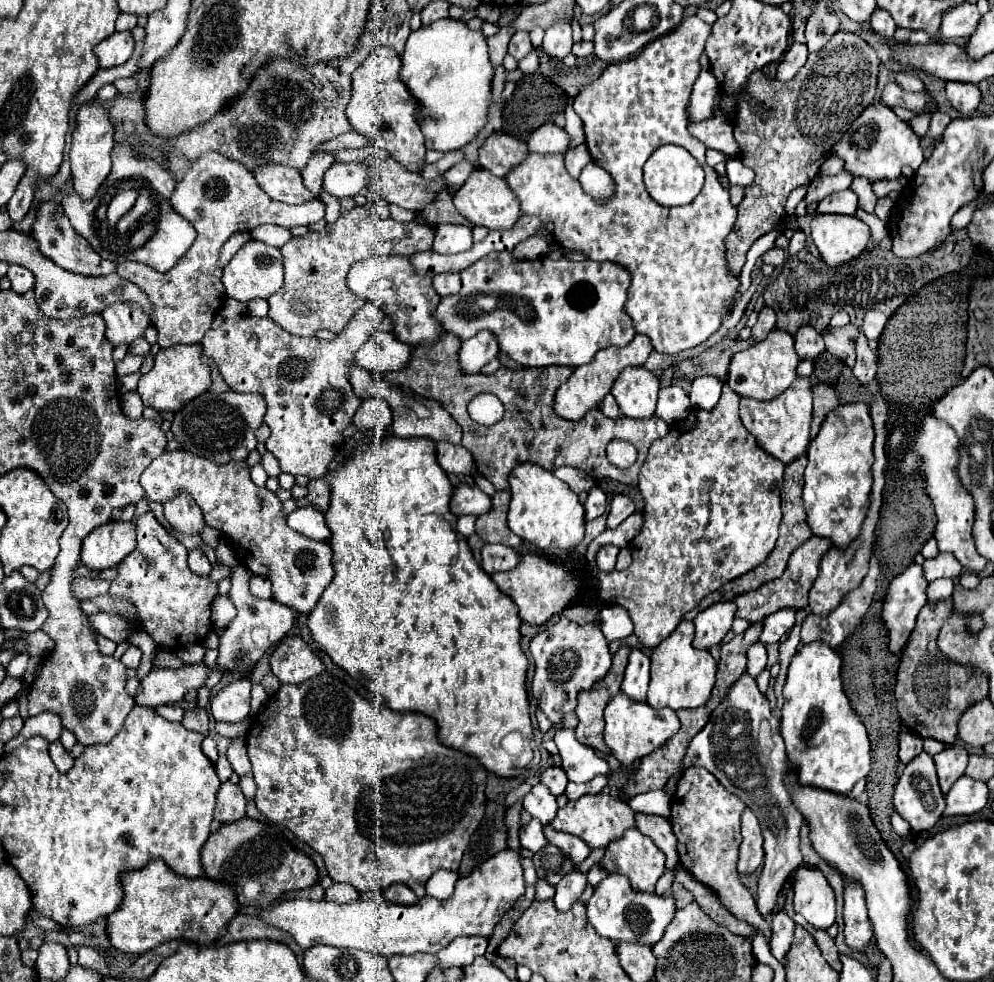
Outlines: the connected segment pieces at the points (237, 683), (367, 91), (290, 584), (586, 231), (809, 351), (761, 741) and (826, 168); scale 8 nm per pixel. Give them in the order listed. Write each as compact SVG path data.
M234 680L210 702L210 712L218 722L240 722L250 714L250 680Z
M376 46L368 54L368 58L360 64L360 68L352 74L352 98L346 106L346 116L354 130L370 138L372 144L388 150L394 156L394 160L398 160L404 168L416 172L422 168L426 146L422 130L414 120L418 104L414 104L410 92L402 88L398 72L400 72L400 56L396 54L396 50L388 46Z
M164 450L140 476L140 484L146 492L148 500L154 502L166 502L172 496L186 492L202 510L204 520L208 526L220 532L220 536L234 548L238 562L248 568L256 576L266 576L272 582L272 598L280 604L286 604L302 614L308 614L326 586L330 584L334 570L332 570L332 548L330 542L318 542L312 538L306 538L298 532L294 532L286 524L286 516L282 514L282 502L274 492L268 488L258 488L250 480L250 466L246 460L240 462L226 462L226 464L216 464L208 458L196 456L186 450Z
M698 16L682 20L674 32L650 42L636 58L610 64L602 76L584 86L574 100L574 110L584 122L586 146L590 156L600 164L614 180L614 192L606 202L598 202L582 190L574 178L558 178L558 154L530 154L522 168L514 168L506 178L508 186L520 198L524 214L540 216L544 224L554 226L556 242L582 250L590 260L614 262L630 272L632 284L626 300L626 312L630 314L636 332L646 334L654 344L654 350L662 354L678 354L686 348L694 348L710 338L722 324L722 314L730 312L728 300L738 288L738 278L730 274L724 254L724 240L736 220L736 208L730 204L728 190L718 182L718 174L712 168L704 168L706 182L702 192L686 206L666 208L654 204L644 186L643 166L654 148L666 144L683 146L692 136L688 132L686 104L692 86L700 74L700 56L704 50L710 24Z
M806 326L798 330L798 336L794 336L796 340L796 354L800 360L814 360L824 352L824 340L818 332L814 332L814 328Z
M742 674L728 690L726 698L716 706L716 710L710 714L708 724L692 738L688 752L684 756L684 764L682 768L690 768L690 766L704 766L708 772L712 772L720 784L736 794L740 800L744 800L748 804L748 808L756 814L760 828L762 828L762 836L764 837L764 863L758 878L758 896L756 896L756 908L762 916L770 916L776 910L776 900L778 900L778 892L782 890L786 878L802 866L802 854L798 850L798 834L800 828L804 824L804 816L800 814L800 810L794 806L792 796L784 784L784 776L788 774L788 760L786 760L786 752L784 752L784 742L782 736L778 734L778 724L780 720L772 714L768 698L764 694L760 694L756 680L752 676Z
M832 154L824 164L822 164L822 168L820 168L820 174L826 174L826 176L834 176L834 174L838 174L838 172L842 172L844 170L844 160L840 158L840 156L836 156L836 154Z

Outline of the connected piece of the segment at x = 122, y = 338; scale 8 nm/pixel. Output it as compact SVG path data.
M130 302L112 304L102 312L106 322L106 338L112 346L128 346L132 340L142 338L144 330L150 326L150 318Z

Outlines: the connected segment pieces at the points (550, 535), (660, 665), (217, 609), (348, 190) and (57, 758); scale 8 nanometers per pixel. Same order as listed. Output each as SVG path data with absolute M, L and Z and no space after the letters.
M534 462L516 464L508 476L510 510L508 526L522 540L538 548L572 548L584 538L584 508L578 496L552 472Z
M682 620L676 630L662 640L650 660L652 660L652 678L650 678L650 688L648 688L648 704L652 708L672 708L672 710L682 710L682 708L698 708L708 702L710 692L714 688L714 676L716 676L716 660L708 650L696 650L692 646L694 638L694 624Z
M218 596L212 602L212 624L216 630L226 628L236 616L236 608L228 596Z
M334 162L324 174L324 188L336 198L356 196L368 180L368 168L360 162Z
M56 740L56 742L50 744L50 756L52 756L52 760L54 760L54 764L56 764L56 768L58 768L60 772L70 770L72 764L74 764L72 754L70 754L68 750L64 750L64 746L60 744L60 740Z

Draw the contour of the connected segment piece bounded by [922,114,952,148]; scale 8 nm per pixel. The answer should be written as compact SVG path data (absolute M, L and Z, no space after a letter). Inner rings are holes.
M932 114L932 122L930 122L930 130L928 130L928 134L922 138L922 148L926 148L934 138L938 138L938 136L942 136L944 134L944 130L948 128L948 124L950 124L950 116L948 114Z

